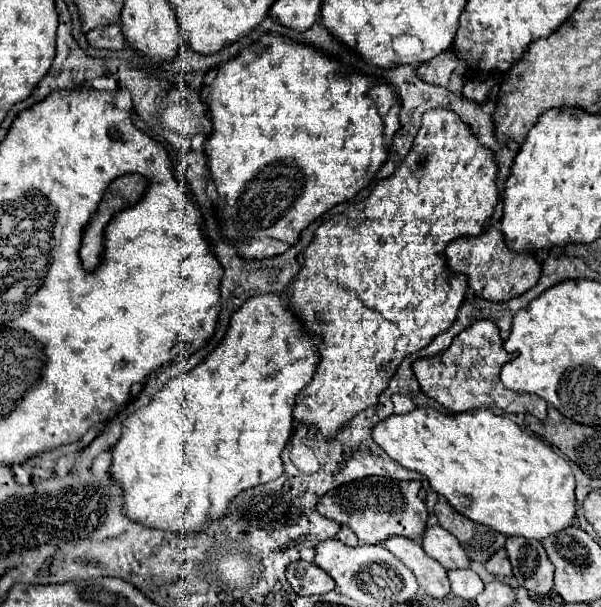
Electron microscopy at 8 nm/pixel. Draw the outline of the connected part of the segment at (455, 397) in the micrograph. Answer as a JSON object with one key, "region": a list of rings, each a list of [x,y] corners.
{"region":[[[476,320],[464,332],[460,332],[450,348],[438,356],[420,358],[412,364],[412,370],[420,382],[424,394],[440,402],[450,412],[466,412],[472,408],[498,408],[510,414],[534,414],[534,406],[542,404],[530,394],[518,394],[500,382],[500,368],[508,362],[508,354],[502,348],[500,330],[490,320]]]}

